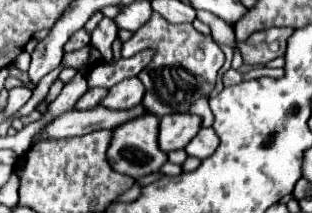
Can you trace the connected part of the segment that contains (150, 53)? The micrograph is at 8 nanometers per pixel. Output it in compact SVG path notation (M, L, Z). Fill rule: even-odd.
M146 48L138 54L134 54L132 58L96 62L96 64L88 66L88 74L86 74L88 88L106 88L108 90L114 84L118 84L120 80L140 74L150 64L152 58L154 58L154 50Z

